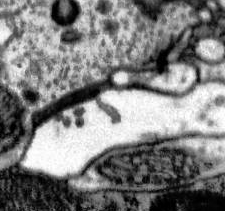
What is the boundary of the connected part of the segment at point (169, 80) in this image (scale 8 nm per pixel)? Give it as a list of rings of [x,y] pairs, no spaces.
[[[185,61],[169,63],[167,71],[129,71],[117,69],[111,73],[109,83],[115,87],[145,85],[149,89],[175,89],[175,93],[187,93],[197,83],[197,69]]]

